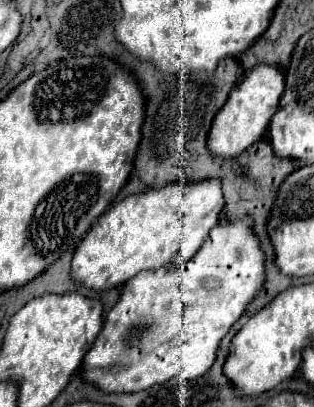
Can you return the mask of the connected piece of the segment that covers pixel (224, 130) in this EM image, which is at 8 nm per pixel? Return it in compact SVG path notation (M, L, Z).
M256 65L250 73L246 73L246 77L232 89L228 101L212 121L212 129L208 133L210 153L222 159L230 159L240 155L252 143L256 143L268 129L282 95L284 95L284 75L278 67Z

